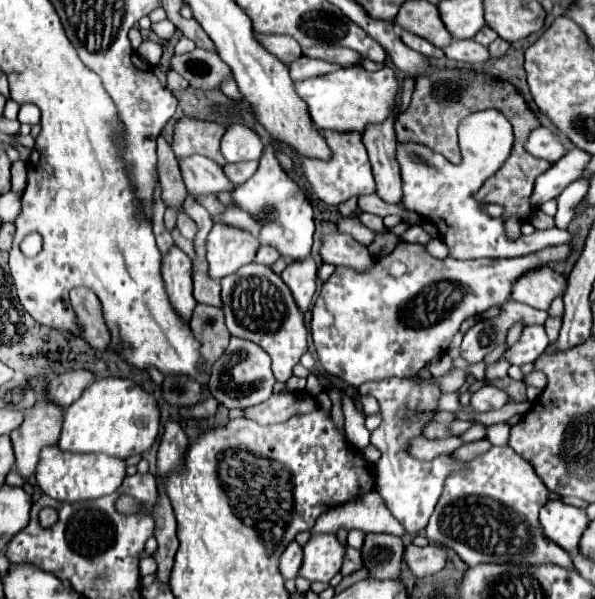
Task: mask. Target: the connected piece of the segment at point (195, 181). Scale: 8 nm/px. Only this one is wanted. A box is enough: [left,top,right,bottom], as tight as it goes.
[178,154,234,194]

